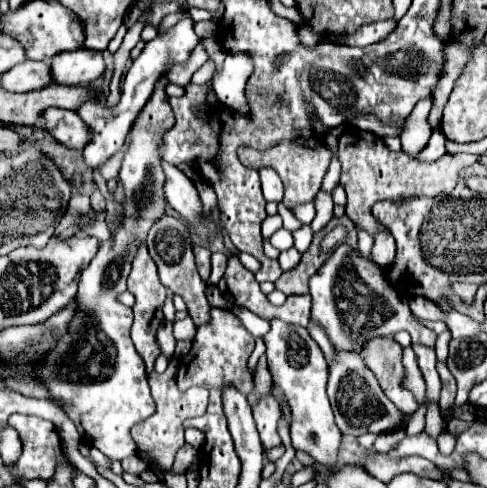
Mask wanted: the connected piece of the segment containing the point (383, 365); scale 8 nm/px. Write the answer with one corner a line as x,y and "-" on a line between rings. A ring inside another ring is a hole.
376,337
358,351
366,367
376,375
384,395
406,415
418,411
420,403
404,385
402,347
394,337

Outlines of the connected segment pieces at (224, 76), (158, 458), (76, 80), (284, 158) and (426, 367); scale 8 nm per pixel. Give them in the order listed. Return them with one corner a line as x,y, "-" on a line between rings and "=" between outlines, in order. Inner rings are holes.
228,55
224,61
224,69
212,75
212,87
222,103
232,105
236,109
246,107
244,85
252,73
252,63
246,55
=
192,387
186,393
179,394
179,397
177,395
176,399
175,397
174,395
174,399
158,399
160,403
156,405
156,413
152,417
148,417
144,423
136,423
132,427
132,439
138,445
140,457
148,463
162,465
164,469
172,467
176,451
184,445
184,421
188,417
204,415
206,405
208,405
208,391
202,387
=
84,47
76,51
64,51
50,61
52,83
86,87
104,73
104,59
100,51
88,51
=
298,137
294,141
282,141
278,147
272,147
268,151
254,151
248,147
240,147
238,159
244,167
250,167
250,169
258,170
262,167
272,167
280,175
284,189
286,189
284,191
284,205
288,209
294,209
300,203
314,201
314,197
320,189
320,183
328,171
332,151
328,145
316,145
316,137
308,137
308,139
=
412,345
416,357
418,357
418,365
420,365
420,371
426,379
426,387
428,389
434,389
434,387
440,387
440,377
438,377
438,371
436,371
436,355
434,355
434,349
432,347
424,347
424,345

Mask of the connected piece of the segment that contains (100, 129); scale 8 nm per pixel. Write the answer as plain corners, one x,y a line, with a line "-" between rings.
184,17
182,21
178,21
172,29
160,33
154,41
146,43
144,51
140,53
140,57
132,63
132,67
128,69
124,77
123,93
121,95
118,105
114,107
108,107
106,103
98,101
98,99
88,99
84,101
84,105
80,105
76,109
76,113
80,115
80,119
86,123
88,127
88,133
90,133
90,141
88,145
84,147
84,159
86,159
86,165
90,165
92,169
98,169
98,165
102,161
106,161
108,157
112,157
116,153
116,149
124,143
124,137
128,135
128,131
132,129
132,123
136,121
136,115
142,111
142,107
148,103
148,99
152,97
152,91
158,83
158,79
174,65
182,63
186,65
194,47
196,47
196,33
192,29
194,21
190,17

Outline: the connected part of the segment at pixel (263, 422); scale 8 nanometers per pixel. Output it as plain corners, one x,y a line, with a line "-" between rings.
274,397
260,399
260,403
254,407
254,421
256,421
260,437
264,437
264,445
268,449
282,443
280,435
276,431
278,419
280,419
280,407
278,407
276,399

